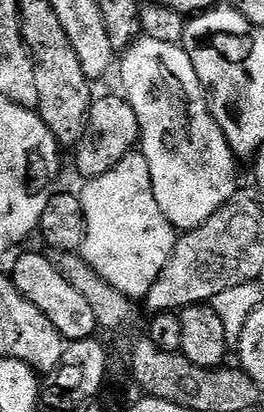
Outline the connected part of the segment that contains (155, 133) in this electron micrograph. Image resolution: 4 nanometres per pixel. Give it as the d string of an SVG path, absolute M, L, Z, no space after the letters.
M140 36L122 54L117 73L118 69L119 77L123 80L122 92L133 111L137 111L137 119L141 122L141 152L148 160L153 195L156 196L158 206L176 231L201 227L201 223L205 223L209 215L213 215L221 206L229 203L229 199L233 199L241 181L238 171L235 170L236 155L229 147L221 127L213 119L209 94L201 79L197 79L197 71L189 55L182 44L160 43L158 39Z

